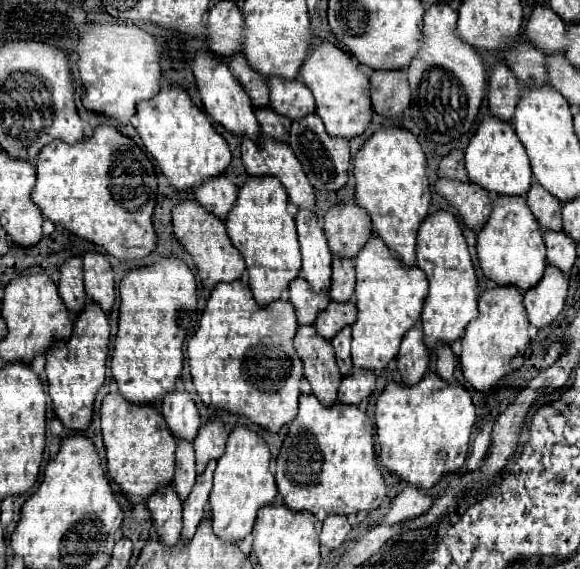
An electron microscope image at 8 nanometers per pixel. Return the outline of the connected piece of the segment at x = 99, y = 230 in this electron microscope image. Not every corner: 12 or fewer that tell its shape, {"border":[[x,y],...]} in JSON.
{"border":[[113,125],[53,139],[45,219],[119,259],[155,249],[157,173]]}

